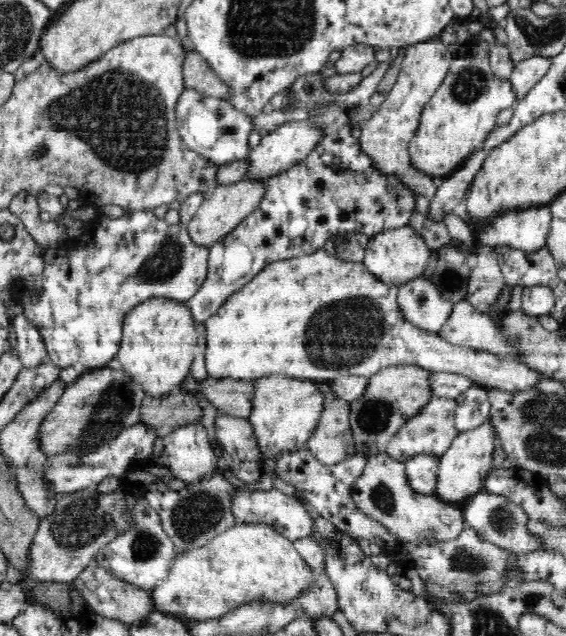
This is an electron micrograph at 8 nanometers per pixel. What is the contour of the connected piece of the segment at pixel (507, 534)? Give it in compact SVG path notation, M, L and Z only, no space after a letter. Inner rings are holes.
M481 491L464 500L460 508L466 525L476 529L481 539L491 541L493 545L500 545L501 549L508 549L510 553L531 553L531 551L543 550L541 538L531 534L527 528L530 519L525 510L507 497Z

